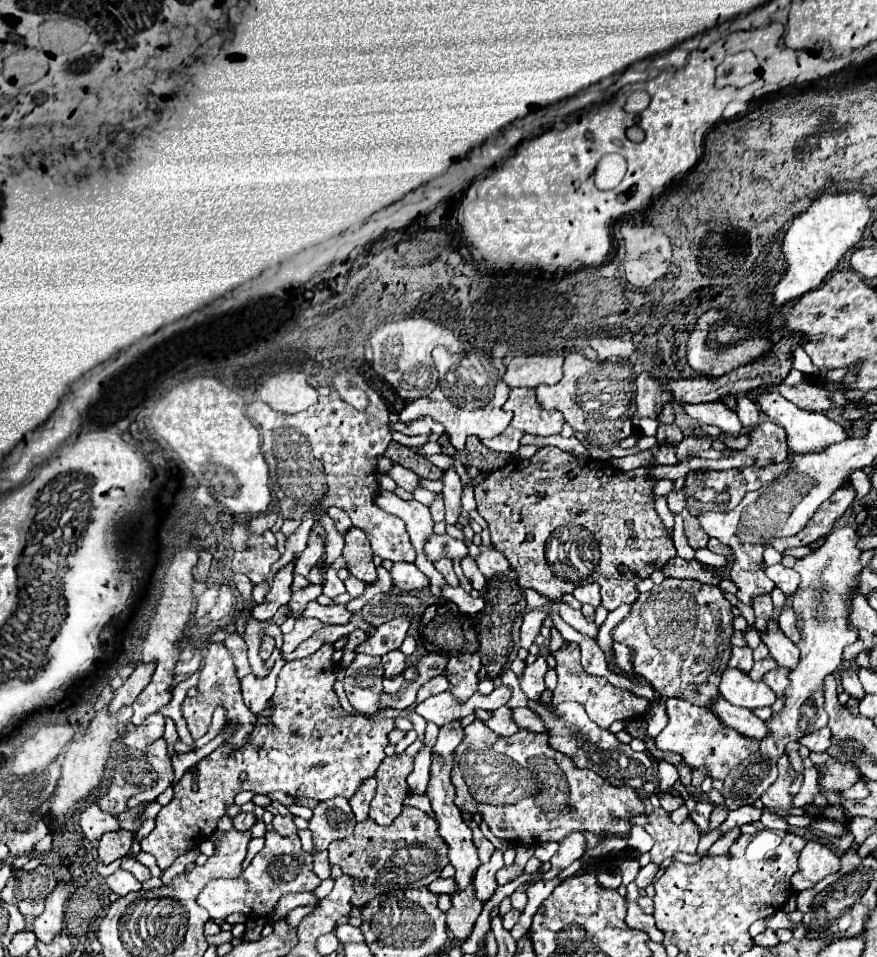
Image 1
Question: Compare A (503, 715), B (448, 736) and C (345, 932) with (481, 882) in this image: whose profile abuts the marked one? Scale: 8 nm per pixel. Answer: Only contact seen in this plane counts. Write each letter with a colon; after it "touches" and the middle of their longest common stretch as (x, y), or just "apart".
A: apart
B: touches (475, 873)
C: apart

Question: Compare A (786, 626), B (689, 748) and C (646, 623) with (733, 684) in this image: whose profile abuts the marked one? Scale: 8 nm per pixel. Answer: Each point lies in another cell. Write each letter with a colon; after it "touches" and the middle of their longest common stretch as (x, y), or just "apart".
A: apart
B: apart
C: touches (720, 679)

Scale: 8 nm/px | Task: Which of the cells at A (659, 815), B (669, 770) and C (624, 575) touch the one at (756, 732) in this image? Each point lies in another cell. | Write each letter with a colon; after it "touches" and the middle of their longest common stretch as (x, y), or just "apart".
A: apart
B: apart
C: apart

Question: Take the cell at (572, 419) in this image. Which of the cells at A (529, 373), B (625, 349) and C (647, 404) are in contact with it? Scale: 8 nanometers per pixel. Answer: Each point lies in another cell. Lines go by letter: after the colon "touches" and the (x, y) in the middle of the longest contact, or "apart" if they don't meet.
A: touches (556, 382)
B: touches (615, 359)
C: touches (634, 397)

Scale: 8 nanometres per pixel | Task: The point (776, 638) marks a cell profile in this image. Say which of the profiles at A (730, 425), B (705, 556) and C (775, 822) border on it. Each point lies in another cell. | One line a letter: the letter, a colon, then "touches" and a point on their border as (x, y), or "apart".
A: apart
B: apart
C: apart

